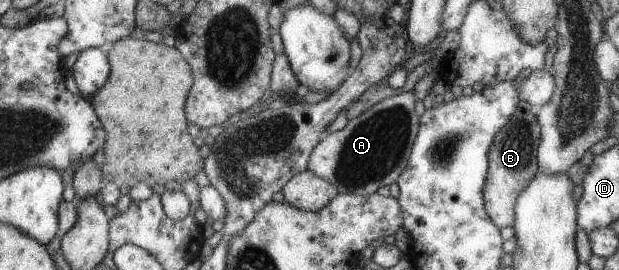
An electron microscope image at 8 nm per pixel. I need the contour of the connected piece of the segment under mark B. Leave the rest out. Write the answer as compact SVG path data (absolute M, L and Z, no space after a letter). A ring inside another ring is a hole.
M520 101L507 123L495 133L488 148L488 171L482 190L485 211L491 222L500 230L513 226L514 204L519 193L531 183L537 173L537 147L539 144L539 127L533 108L525 101Z

